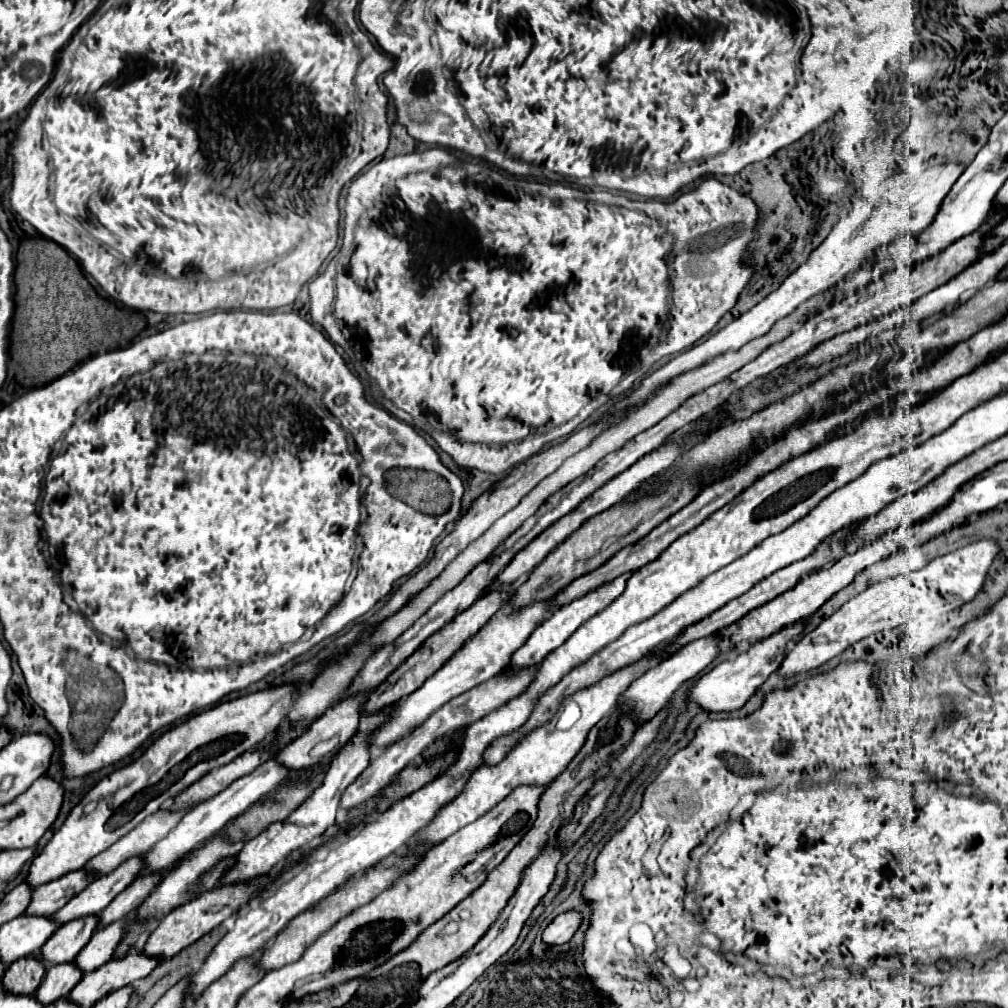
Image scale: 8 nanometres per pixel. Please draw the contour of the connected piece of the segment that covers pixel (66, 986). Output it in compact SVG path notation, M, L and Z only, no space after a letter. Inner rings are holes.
M52 963L46 969L44 981L40 983L40 989L36 991L36 997L40 997L42 1005L48 1005L56 1001L60 995L68 995L82 979L82 969L72 963Z

